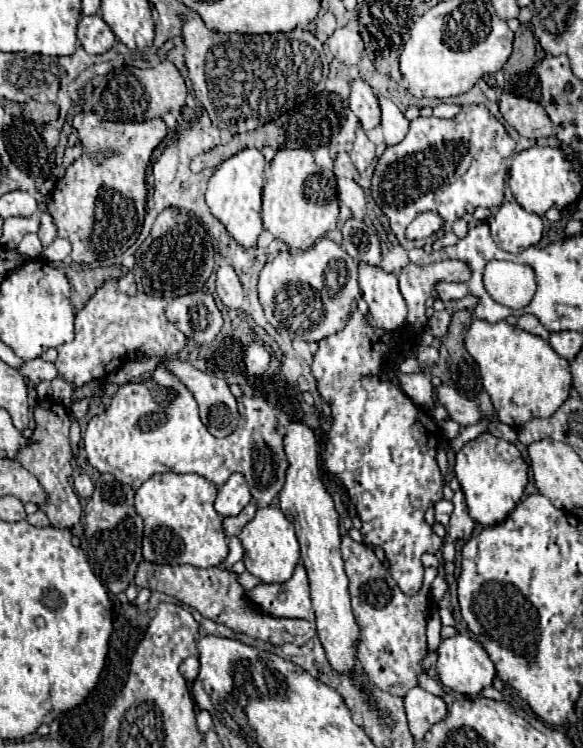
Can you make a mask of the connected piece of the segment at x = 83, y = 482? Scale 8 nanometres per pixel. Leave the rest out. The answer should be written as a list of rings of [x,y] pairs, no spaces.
[[[76,475],[74,477],[74,489],[76,489],[76,493],[80,497],[88,499],[92,495],[92,481],[90,481],[90,477],[88,475]]]

